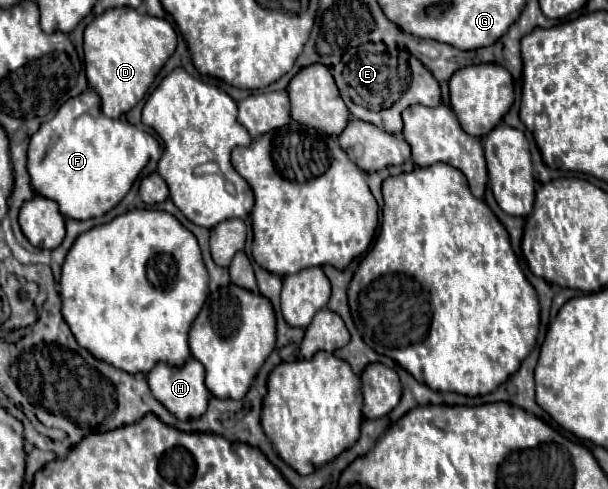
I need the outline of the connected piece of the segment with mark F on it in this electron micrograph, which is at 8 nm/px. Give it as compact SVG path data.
M87 89L65 101L57 115L51 121L45 121L31 137L27 171L35 193L57 201L59 211L65 217L89 219L115 207L131 189L147 161L158 163L162 152L160 143L147 131L123 119L105 117L99 95L93 89Z

